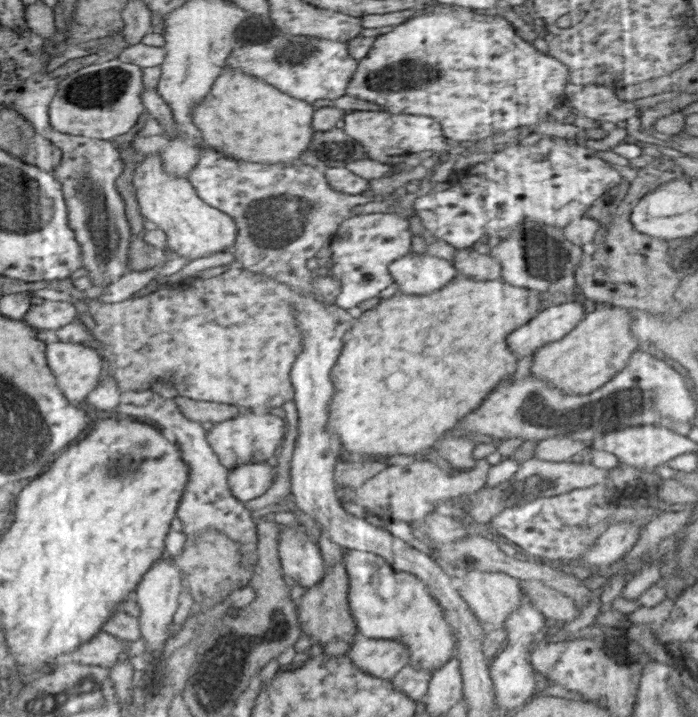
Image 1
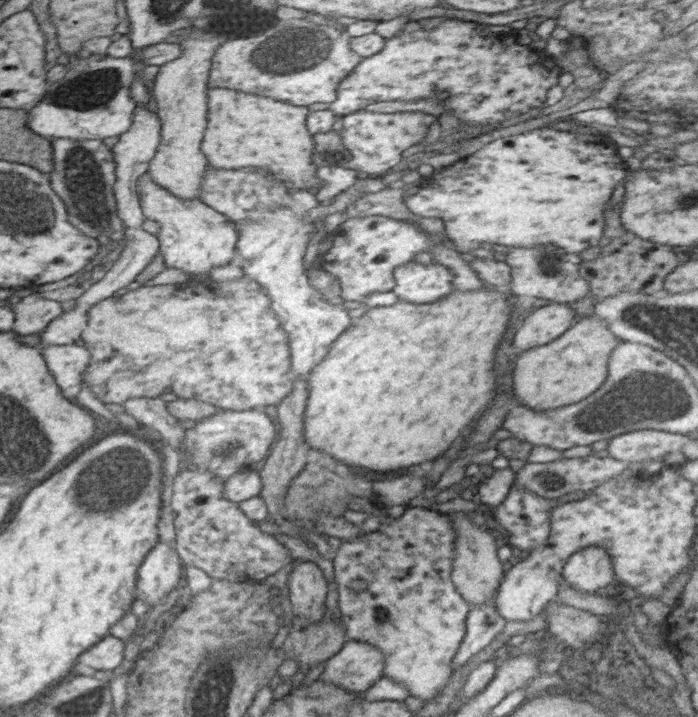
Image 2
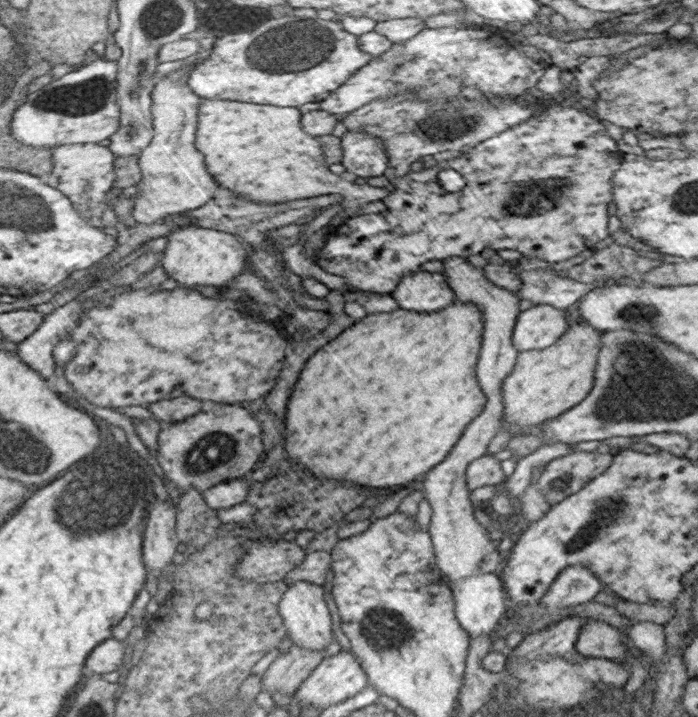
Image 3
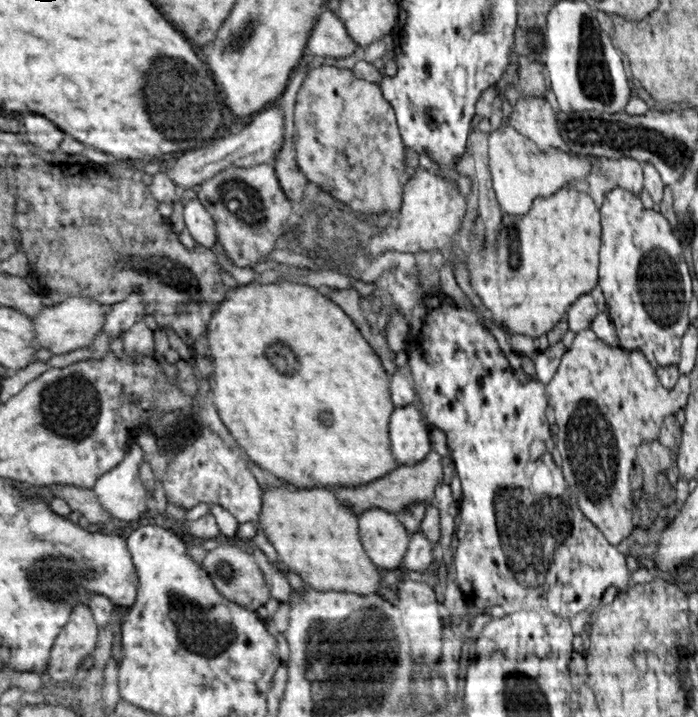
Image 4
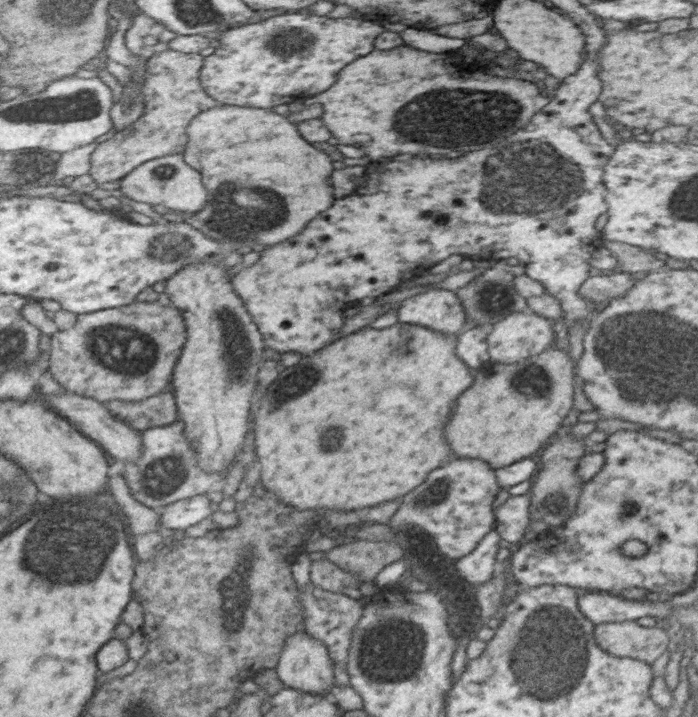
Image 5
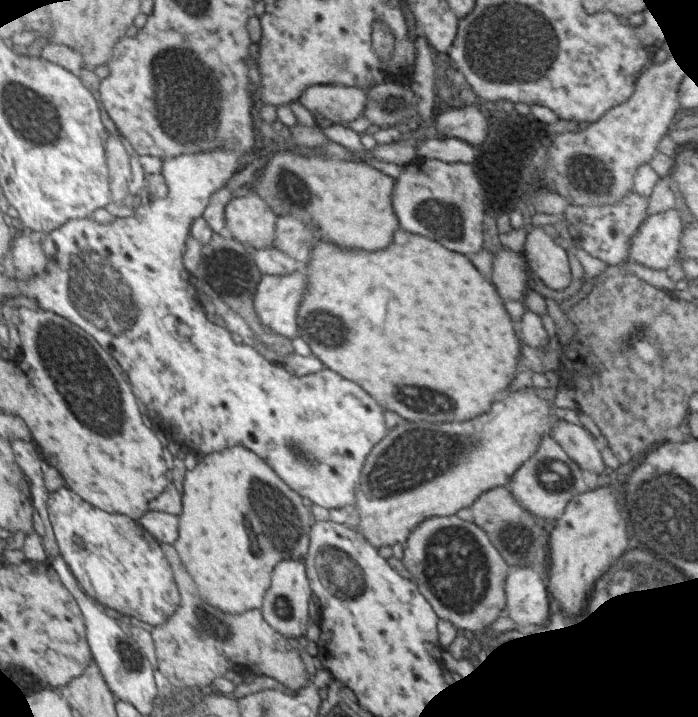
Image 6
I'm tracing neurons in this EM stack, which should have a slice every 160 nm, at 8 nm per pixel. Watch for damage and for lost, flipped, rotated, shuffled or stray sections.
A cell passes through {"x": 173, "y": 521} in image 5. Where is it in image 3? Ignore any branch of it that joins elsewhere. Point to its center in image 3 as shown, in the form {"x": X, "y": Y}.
{"x": 231, "y": 493}

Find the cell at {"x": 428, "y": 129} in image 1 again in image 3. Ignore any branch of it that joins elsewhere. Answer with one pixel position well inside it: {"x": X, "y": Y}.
{"x": 364, "y": 155}

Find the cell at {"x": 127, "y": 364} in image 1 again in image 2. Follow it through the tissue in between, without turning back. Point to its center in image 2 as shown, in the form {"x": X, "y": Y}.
{"x": 139, "y": 343}

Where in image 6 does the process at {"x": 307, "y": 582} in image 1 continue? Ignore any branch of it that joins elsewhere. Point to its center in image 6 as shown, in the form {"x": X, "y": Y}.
{"x": 656, "y": 244}

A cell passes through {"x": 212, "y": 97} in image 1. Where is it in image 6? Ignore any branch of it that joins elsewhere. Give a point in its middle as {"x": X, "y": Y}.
{"x": 239, "y": 519}

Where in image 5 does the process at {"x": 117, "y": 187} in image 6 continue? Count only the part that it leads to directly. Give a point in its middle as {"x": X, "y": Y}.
{"x": 632, "y": 260}

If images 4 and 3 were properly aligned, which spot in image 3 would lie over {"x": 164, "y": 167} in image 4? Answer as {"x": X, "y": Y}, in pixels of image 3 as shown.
{"x": 150, "y": 536}

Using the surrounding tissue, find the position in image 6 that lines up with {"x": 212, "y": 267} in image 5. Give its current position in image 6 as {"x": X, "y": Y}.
{"x": 335, "y": 523}

